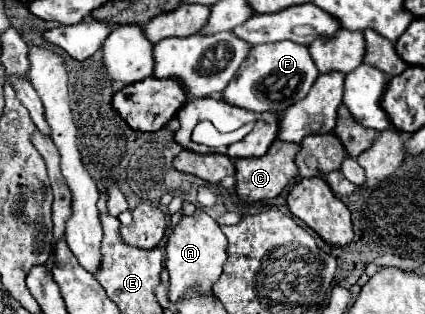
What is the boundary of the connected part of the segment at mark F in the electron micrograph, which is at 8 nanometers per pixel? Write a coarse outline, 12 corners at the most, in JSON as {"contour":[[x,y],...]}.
{"contour":[[253,46],[223,102],[281,116],[319,72],[307,46]]}

